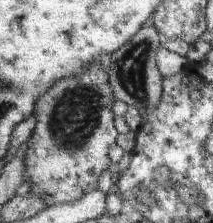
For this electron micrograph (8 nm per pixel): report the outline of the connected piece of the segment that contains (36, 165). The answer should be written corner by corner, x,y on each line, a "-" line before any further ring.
100,61
72,79
58,80
36,100
33,111
36,125
23,159
23,178
30,182
32,193
41,196
46,207
75,202
98,189
100,173
111,164
108,149
119,134
114,126
115,101
109,74
104,72

